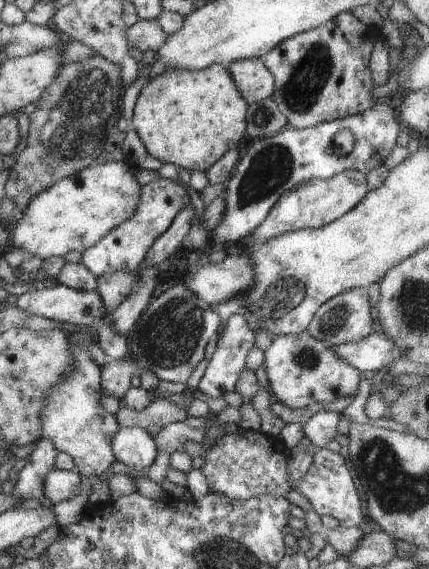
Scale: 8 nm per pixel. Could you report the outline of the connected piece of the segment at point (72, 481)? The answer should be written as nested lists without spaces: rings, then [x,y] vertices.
[[[51,468],[42,483],[43,498],[49,499],[51,504],[69,499],[78,493],[79,473],[61,471]]]

